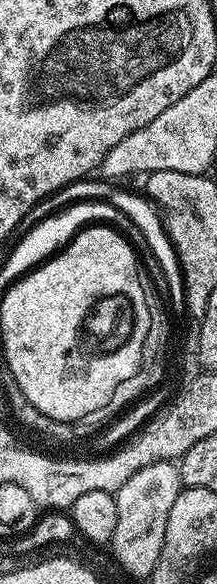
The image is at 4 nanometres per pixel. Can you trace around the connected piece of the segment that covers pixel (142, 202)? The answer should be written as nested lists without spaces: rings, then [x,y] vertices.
[[[80,180],[69,184],[65,188],[58,190],[56,194],[52,194],[46,199],[45,206],[48,211],[58,212],[65,210],[69,206],[74,206],[77,202],[107,202],[113,208],[117,208],[121,212],[125,212],[125,216],[129,216],[129,220],[133,220],[133,224],[137,224],[141,228],[141,232],[145,236],[145,240],[149,244],[149,248],[153,248],[153,256],[157,256],[157,264],[160,266],[161,278],[167,289],[167,298],[170,305],[173,306],[179,298],[185,301],[185,292],[183,291],[183,273],[181,272],[181,264],[177,260],[177,252],[173,248],[173,240],[169,240],[167,230],[163,226],[163,220],[159,216],[159,211],[142,193],[135,193],[128,188],[118,190],[118,185],[112,184],[107,180],[98,180],[99,182],[91,182],[95,180]]]

